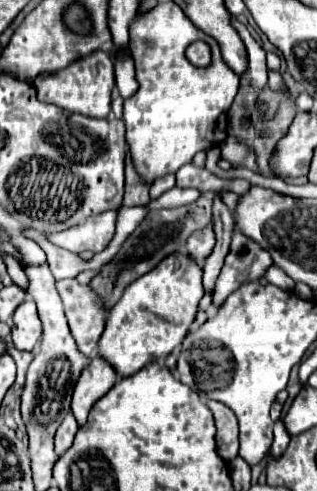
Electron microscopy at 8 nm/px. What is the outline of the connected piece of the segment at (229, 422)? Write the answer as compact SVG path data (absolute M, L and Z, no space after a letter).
M207 400L209 410L213 412L217 424L217 452L223 460L231 462L239 452L239 428L235 414L221 402Z

